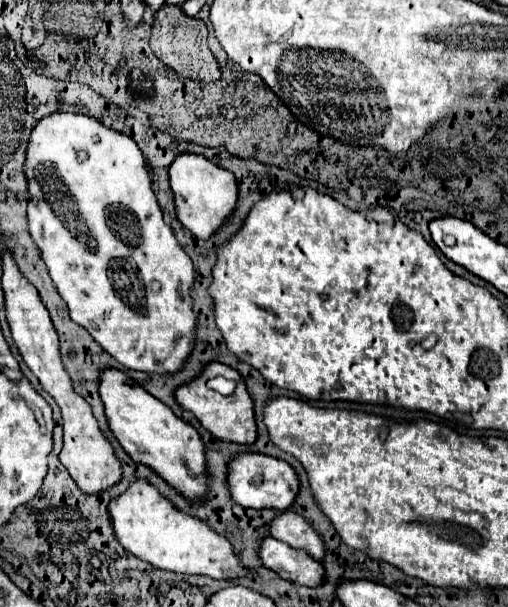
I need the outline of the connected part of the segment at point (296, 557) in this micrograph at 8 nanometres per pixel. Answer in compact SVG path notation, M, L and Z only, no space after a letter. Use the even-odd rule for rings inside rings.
M271 536L259 542L259 558L265 568L273 570L283 580L299 586L317 586L323 580L323 566L303 550L295 550Z

